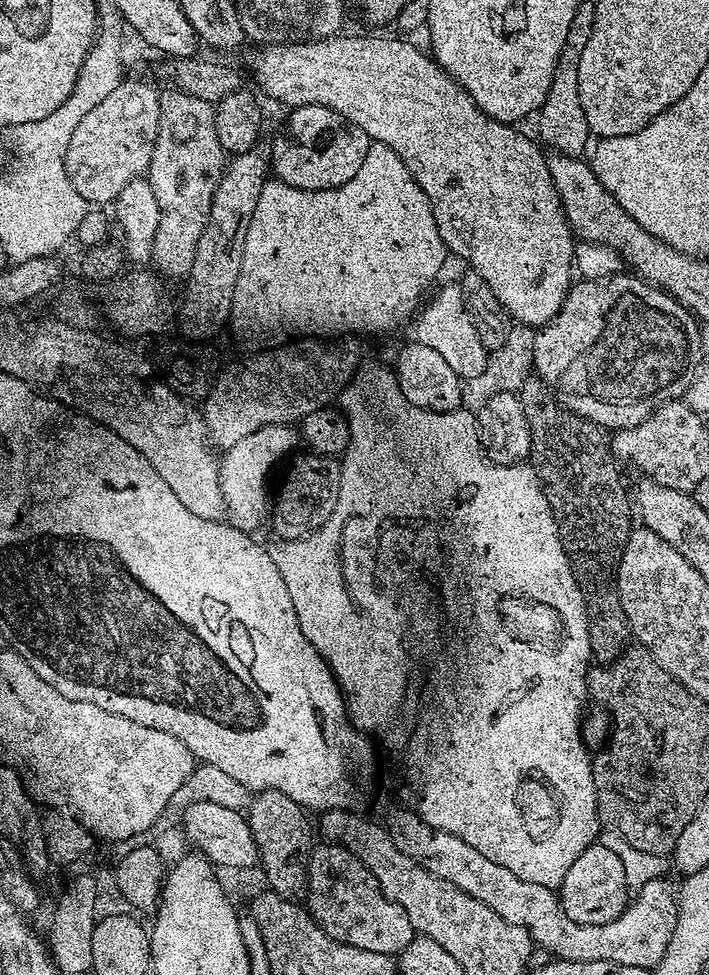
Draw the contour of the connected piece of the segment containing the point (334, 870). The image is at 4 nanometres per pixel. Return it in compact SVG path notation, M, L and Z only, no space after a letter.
M339 842L317 843L308 857L306 907L314 922L330 938L358 950L395 957L404 952L414 938L414 929L406 910L398 906L380 888L378 878L354 853Z

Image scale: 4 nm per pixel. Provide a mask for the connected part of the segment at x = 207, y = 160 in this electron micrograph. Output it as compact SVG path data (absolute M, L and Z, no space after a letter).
M168 86L160 92L158 106L158 138L154 142L154 154L148 163L146 179L150 182L150 190L154 190L154 198L158 201L158 234L154 234L151 263L161 277L187 277L190 266L194 266L194 250L198 250L198 238L202 238L202 230L206 226L206 218L210 214L210 202L214 202L214 190L218 190L218 182L226 167L226 153L222 142L218 142L218 126L214 126L216 110L210 102L202 102L202 98L194 98L194 94L186 94L182 89Z

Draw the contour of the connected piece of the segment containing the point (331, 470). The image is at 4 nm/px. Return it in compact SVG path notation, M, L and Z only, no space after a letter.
M307 455L291 457L293 460L288 468L288 477L285 478L280 493L275 493L271 505L270 527L277 532L280 540L301 540L303 536L312 535L328 522L338 502L340 460L335 456Z

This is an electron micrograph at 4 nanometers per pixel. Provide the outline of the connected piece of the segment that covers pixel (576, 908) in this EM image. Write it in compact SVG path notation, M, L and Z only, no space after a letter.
M598 842L591 844L566 872L566 878L560 883L558 895L562 910L566 910L566 918L574 922L579 924L614 922L614 918L618 918L630 903L630 887L627 884L625 867L613 851Z

